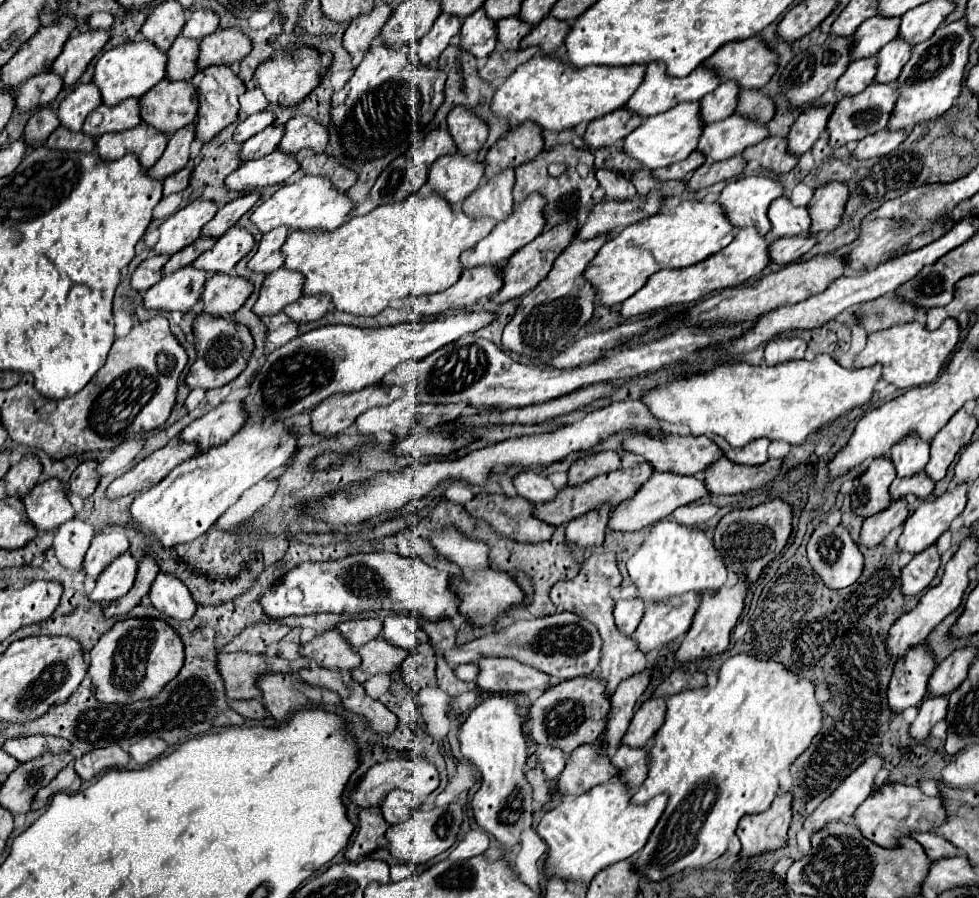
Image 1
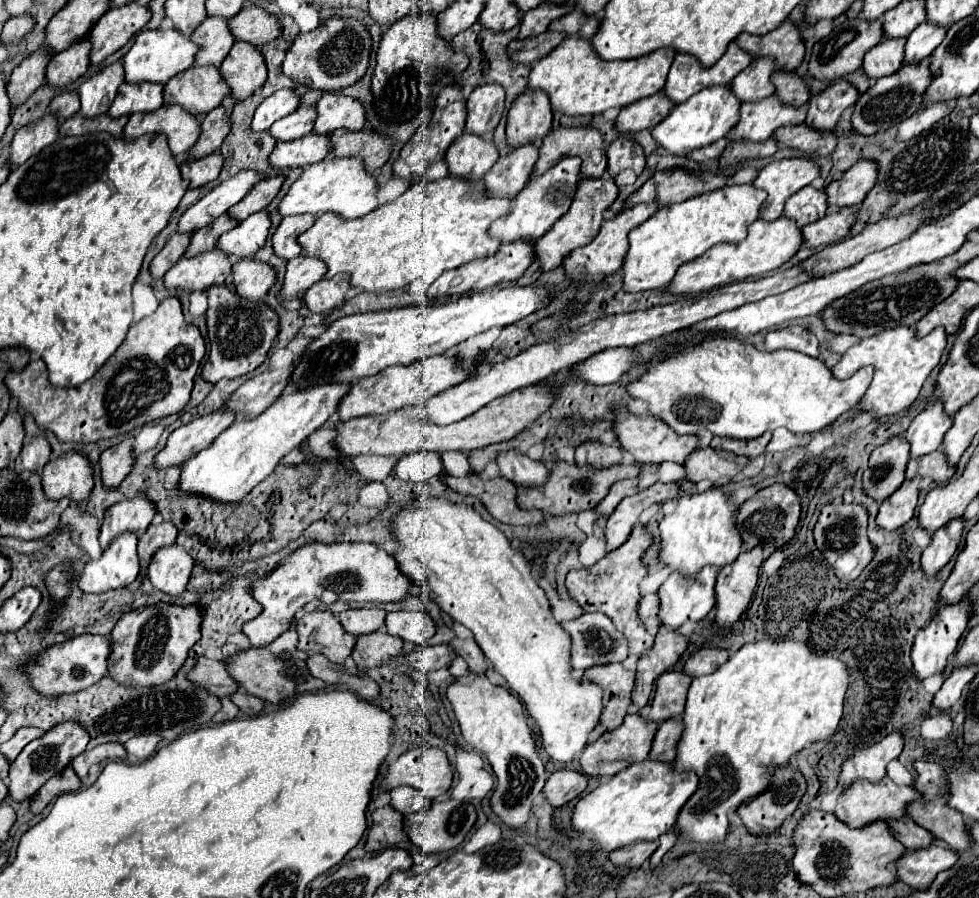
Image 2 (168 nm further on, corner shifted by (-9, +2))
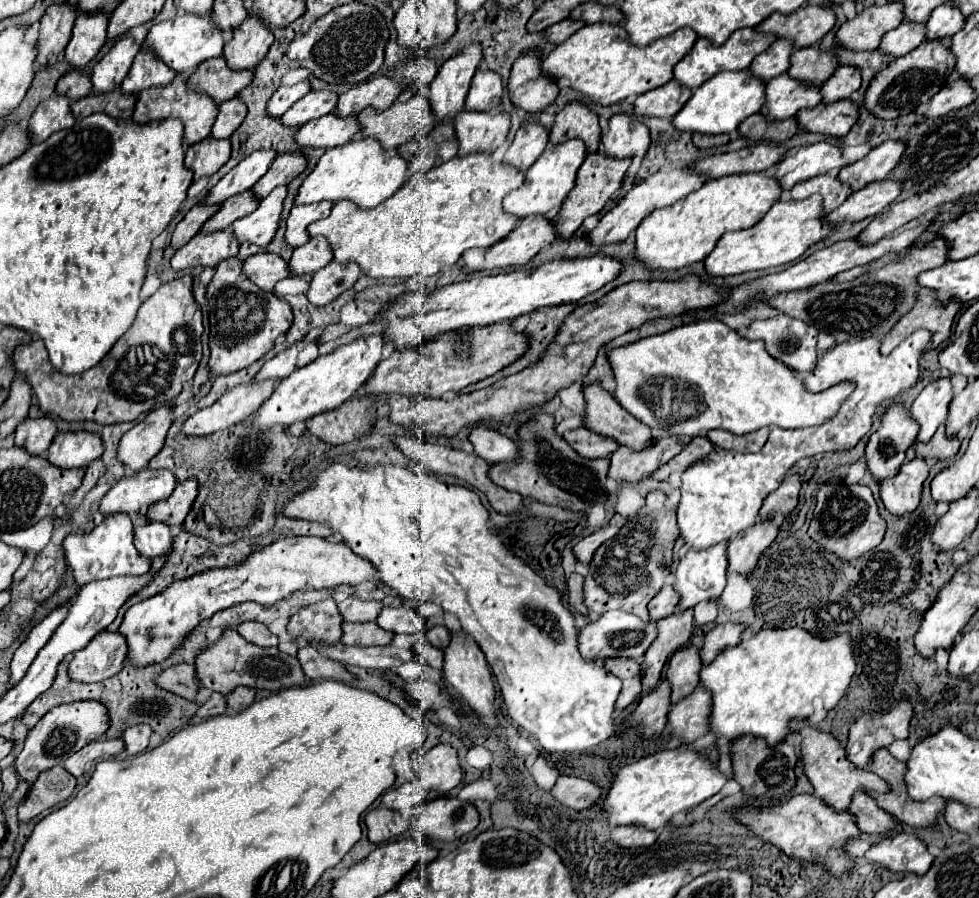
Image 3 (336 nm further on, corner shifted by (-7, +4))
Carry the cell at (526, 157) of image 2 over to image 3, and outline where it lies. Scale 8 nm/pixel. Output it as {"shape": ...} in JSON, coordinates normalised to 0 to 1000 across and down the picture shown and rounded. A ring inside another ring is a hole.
{"shape":[[[536,136],[528,145],[524,160],[516,169],[514,183],[524,185],[532,192],[538,192],[542,187],[542,183],[546,183],[549,176],[559,165],[559,156],[561,156],[561,145],[559,143],[555,143],[551,138]]]}

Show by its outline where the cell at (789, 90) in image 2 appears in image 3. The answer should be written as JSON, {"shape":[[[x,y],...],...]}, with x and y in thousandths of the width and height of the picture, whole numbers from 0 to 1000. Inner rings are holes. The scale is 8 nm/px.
{"shape":[[[818,53],[810,56],[808,60],[808,73],[804,82],[810,89],[816,89],[824,98],[839,96],[855,76],[855,69],[849,60],[837,58],[832,53]]]}

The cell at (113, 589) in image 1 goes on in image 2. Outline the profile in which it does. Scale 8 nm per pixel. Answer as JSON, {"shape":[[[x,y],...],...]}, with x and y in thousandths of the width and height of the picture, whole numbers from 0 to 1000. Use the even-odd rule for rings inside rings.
{"shape":[[[124,595],[120,597],[105,617],[85,630],[81,644],[81,657],[87,661],[101,661],[115,655],[132,653],[144,637],[142,619],[140,619],[140,597]]]}

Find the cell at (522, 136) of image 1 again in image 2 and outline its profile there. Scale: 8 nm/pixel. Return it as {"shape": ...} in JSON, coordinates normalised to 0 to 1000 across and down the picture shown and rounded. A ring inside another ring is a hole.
{"shape":[[[536,100],[518,127],[518,158],[532,163],[536,156],[544,158],[549,151],[559,151],[563,129],[561,107],[553,105],[553,100]]]}

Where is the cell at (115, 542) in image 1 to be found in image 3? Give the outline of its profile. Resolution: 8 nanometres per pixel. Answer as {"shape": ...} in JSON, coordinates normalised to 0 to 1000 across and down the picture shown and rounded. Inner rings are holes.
{"shape":[[[144,523],[134,532],[124,532],[105,555],[101,570],[109,577],[115,572],[142,572],[144,563],[154,563],[179,546],[179,530],[171,523]]]}

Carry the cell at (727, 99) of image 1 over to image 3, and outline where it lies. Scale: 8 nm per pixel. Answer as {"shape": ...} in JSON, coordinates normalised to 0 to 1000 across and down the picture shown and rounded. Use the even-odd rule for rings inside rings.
{"shape":[[[792,45],[779,60],[775,60],[767,73],[767,85],[773,85],[779,91],[785,91],[788,87],[804,80],[806,76],[806,62],[808,62],[808,47],[806,45]]]}

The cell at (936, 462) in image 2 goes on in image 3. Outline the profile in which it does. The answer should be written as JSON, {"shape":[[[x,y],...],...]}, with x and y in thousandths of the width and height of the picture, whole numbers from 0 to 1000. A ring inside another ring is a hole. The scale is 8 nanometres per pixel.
{"shape":[[[959,477],[955,486],[947,494],[931,494],[926,501],[926,512],[935,510],[955,510],[955,512],[969,512],[980,503],[980,490],[973,486],[965,486],[965,477]]]}

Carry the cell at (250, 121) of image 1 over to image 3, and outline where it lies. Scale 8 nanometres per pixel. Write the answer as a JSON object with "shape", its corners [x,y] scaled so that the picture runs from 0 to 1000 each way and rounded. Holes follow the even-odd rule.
{"shape":[[[303,91],[301,96],[287,96],[281,100],[277,111],[273,114],[273,127],[275,129],[289,129],[305,109],[309,109],[314,102],[318,102],[316,91]]]}

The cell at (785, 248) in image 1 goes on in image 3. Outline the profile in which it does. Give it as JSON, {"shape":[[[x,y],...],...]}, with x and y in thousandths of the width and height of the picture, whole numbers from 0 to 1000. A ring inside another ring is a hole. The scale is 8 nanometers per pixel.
{"shape":[[[898,200],[890,203],[884,209],[871,214],[855,234],[843,241],[849,252],[861,252],[871,249],[877,245],[884,245],[888,241],[896,241],[902,236],[920,214],[920,207],[916,200]]]}

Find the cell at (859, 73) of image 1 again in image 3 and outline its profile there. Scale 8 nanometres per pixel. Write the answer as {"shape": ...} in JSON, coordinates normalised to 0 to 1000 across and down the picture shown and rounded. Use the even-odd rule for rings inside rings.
{"shape":[[[924,22],[914,33],[908,33],[902,40],[896,56],[910,65],[918,65],[918,62],[928,60],[933,53],[937,53],[939,47],[943,47],[943,27]]]}

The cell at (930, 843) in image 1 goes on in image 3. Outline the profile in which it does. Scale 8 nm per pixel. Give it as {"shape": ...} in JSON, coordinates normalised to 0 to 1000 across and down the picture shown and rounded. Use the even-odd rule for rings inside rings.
{"shape":[[[873,886],[867,904],[877,911],[877,922],[886,929],[910,929],[916,922],[916,913],[898,900],[890,886]]]}

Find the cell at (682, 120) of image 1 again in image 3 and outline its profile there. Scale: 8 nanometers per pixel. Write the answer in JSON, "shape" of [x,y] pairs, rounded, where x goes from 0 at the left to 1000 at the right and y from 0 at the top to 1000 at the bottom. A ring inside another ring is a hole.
{"shape":[[[763,78],[757,80],[734,80],[728,87],[724,87],[720,94],[716,94],[710,105],[700,114],[700,118],[687,129],[687,143],[694,147],[704,147],[704,149],[745,149],[755,143],[755,138],[767,129],[773,127],[775,120],[779,118],[779,91],[773,87],[767,87]]]}

